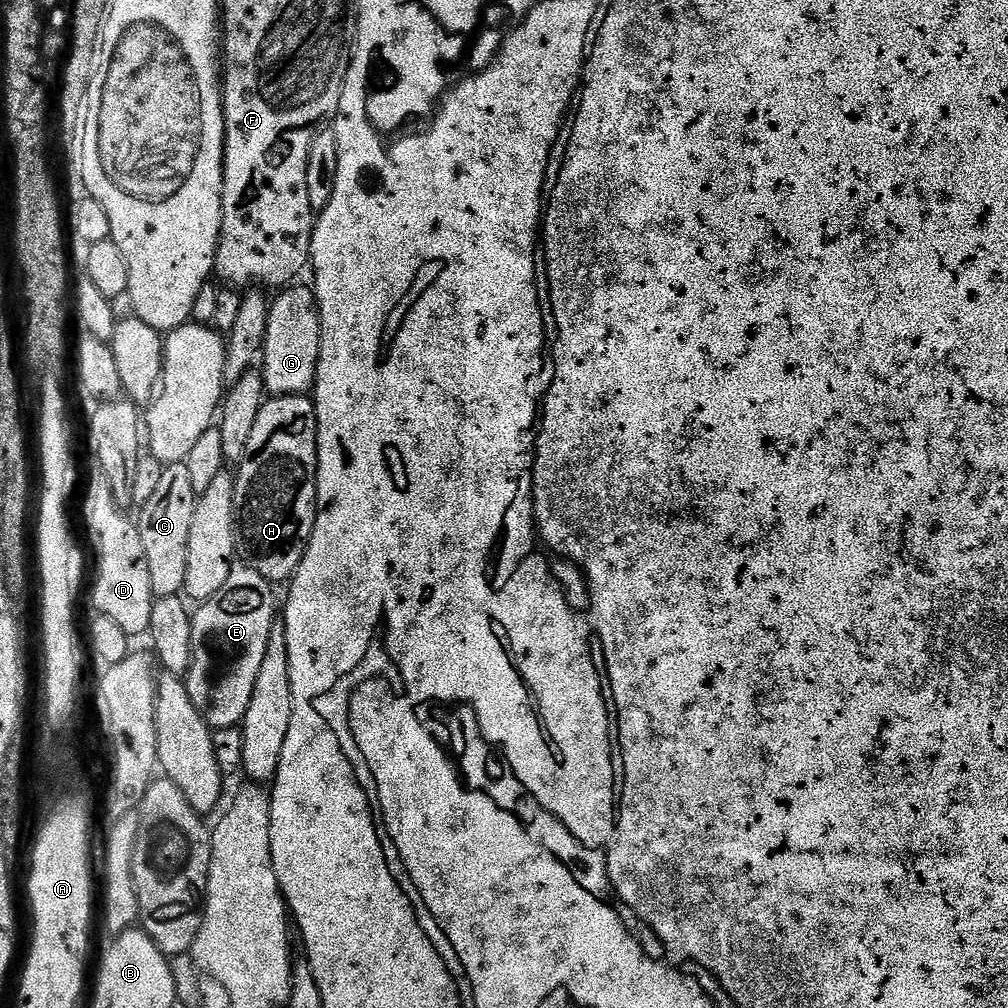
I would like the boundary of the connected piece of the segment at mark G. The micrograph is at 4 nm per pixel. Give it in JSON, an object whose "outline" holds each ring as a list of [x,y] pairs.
{"outline":[[[288,286],[279,293],[277,300],[271,301],[266,322],[266,338],[262,353],[262,375],[264,391],[269,397],[302,396],[311,393],[316,387],[316,371],[318,370],[318,354],[320,353],[320,311],[315,291],[311,287],[296,288]]]}

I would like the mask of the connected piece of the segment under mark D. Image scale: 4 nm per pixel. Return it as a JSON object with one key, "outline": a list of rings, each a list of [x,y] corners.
{"outline":[[[96,474],[96,477],[88,484],[88,493],[84,496],[84,524],[88,527],[88,536],[92,539],[92,548],[96,551],[96,585],[92,588],[92,604],[97,609],[95,610],[99,615],[111,618],[118,626],[122,626],[122,630],[126,630],[129,638],[136,638],[136,636],[144,636],[150,626],[150,610],[154,610],[154,597],[152,594],[152,587],[150,586],[150,570],[146,566],[146,550],[142,550],[142,538],[140,537],[139,527],[127,516],[125,509],[117,504],[114,494],[110,490],[110,482],[105,480],[103,475]]]}

